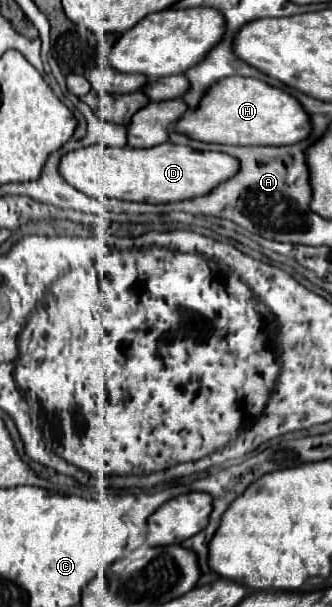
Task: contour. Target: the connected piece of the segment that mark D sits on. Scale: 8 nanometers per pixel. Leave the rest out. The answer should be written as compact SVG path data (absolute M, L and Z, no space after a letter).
M161 143L147 149L131 147L107 147L107 145L89 145L83 149L69 151L59 161L59 175L79 189L81 193L103 199L121 199L121 201L145 201L145 203L169 203L179 199L193 199L195 195L207 195L215 183L235 175L239 161L225 153L213 151L195 151L185 145Z

